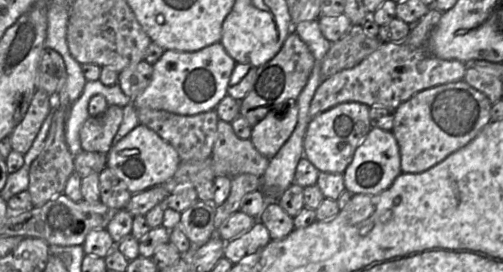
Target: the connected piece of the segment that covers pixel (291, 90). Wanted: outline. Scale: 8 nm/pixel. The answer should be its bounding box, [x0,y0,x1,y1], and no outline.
[240,31,314,127]

